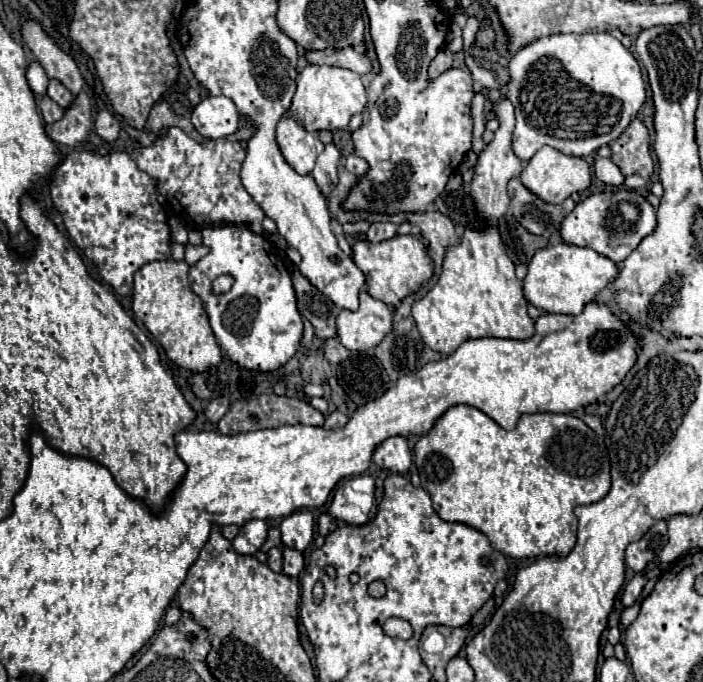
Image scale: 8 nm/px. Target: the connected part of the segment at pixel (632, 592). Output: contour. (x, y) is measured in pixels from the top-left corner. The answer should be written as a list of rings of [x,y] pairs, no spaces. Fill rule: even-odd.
[[[635,574],[635,578],[625,586],[625,592],[623,592],[623,596],[621,596],[623,606],[631,606],[631,604],[639,598],[639,594],[641,594],[641,590],[643,590],[645,584],[647,584],[645,574]]]

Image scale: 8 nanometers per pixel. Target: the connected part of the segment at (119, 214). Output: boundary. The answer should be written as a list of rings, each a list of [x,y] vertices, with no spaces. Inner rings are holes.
[[[83,150],[69,152],[53,174],[51,200],[55,210],[63,216],[71,240],[91,262],[97,264],[103,282],[111,284],[113,290],[121,296],[127,296],[133,290],[133,274],[143,264],[171,258],[167,216],[161,204],[157,202],[155,182],[147,172],[137,168],[135,160],[127,152],[109,152],[107,156],[99,156]]]

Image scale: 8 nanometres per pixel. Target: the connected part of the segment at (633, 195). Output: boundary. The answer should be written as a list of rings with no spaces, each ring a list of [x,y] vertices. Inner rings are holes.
[[[621,188],[613,192],[593,194],[587,196],[583,202],[579,202],[575,210],[567,216],[567,220],[563,220],[561,236],[569,244],[593,248],[601,256],[607,256],[613,262],[621,262],[637,248],[637,244],[645,236],[653,234],[655,228],[657,228],[655,208],[641,194]]]

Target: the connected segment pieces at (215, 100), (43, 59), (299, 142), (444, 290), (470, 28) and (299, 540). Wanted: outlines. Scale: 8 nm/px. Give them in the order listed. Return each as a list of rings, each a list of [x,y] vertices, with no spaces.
[[[209,96],[193,110],[195,130],[205,138],[227,138],[241,128],[237,108],[227,96]]]
[[[35,20],[23,24],[23,40],[45,68],[49,80],[59,80],[73,96],[83,90],[83,78],[73,58],[59,50],[59,46],[43,32],[43,28]]]
[[[293,118],[279,120],[277,144],[287,164],[299,174],[311,174],[317,156],[323,152],[323,142]]]
[[[471,228],[465,230],[463,240],[459,246],[451,246],[447,250],[443,272],[439,282],[429,290],[419,302],[413,304],[411,310],[417,330],[423,342],[439,352],[439,354],[453,354],[463,342],[473,338],[505,338],[505,340],[529,340],[535,334],[535,322],[527,314],[527,300],[523,294],[523,286],[515,276],[515,266],[503,252],[503,242],[495,228],[487,228],[487,232],[473,232]]]
[[[469,18],[467,20],[467,26],[463,28],[463,50],[471,50],[471,46],[473,46],[473,40],[475,40],[475,34],[477,34],[477,28],[479,28],[479,24],[477,24],[477,20],[475,18]]]
[[[297,510],[293,514],[289,514],[283,522],[281,522],[281,538],[283,544],[295,550],[305,550],[309,546],[309,542],[313,540],[313,516],[309,510]]]

